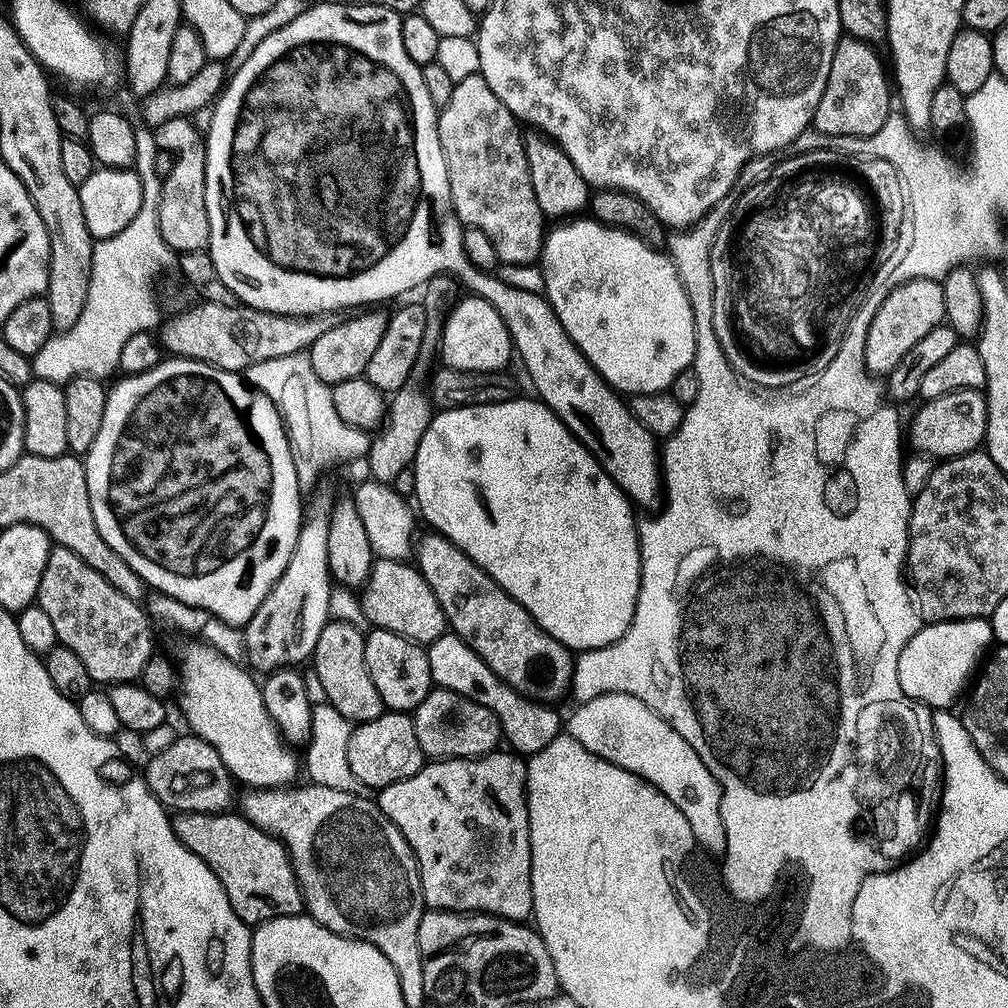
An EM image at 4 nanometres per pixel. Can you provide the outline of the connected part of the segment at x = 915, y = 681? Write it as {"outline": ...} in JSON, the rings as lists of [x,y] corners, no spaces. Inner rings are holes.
{"outline":[[[984,618],[947,620],[937,624],[925,623],[914,634],[914,638],[906,642],[906,646],[900,652],[899,685],[909,701],[917,700],[920,704],[929,704],[929,709],[932,710],[951,709],[952,703],[959,698],[964,683],[966,688],[973,679],[982,657],[989,651],[988,644],[992,643],[992,625]],[[976,663],[978,663],[977,668]],[[972,671],[974,671],[973,676]]]}

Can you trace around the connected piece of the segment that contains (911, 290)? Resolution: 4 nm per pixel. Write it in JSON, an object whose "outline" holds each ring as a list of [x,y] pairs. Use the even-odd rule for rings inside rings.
{"outline":[[[919,278],[903,281],[885,295],[885,301],[878,306],[870,322],[869,333],[866,334],[864,365],[868,367],[869,373],[880,378],[887,377],[908,350],[913,349],[935,327],[943,325],[945,320],[941,281]]]}

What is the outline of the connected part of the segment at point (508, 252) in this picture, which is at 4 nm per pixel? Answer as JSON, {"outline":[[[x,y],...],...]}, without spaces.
{"outline":[[[477,74],[455,81],[450,102],[439,109],[435,132],[441,140],[446,170],[449,171],[450,198],[453,199],[460,223],[469,229],[477,228],[492,243],[492,248],[502,263],[535,265],[539,261],[540,251],[544,249],[546,218],[534,198],[534,186],[530,186],[530,166],[524,149],[522,128],[512,112],[506,110],[498,94],[486,86],[484,76]]]}

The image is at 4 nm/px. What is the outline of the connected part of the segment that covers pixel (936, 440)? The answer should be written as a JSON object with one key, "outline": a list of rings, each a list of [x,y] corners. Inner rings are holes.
{"outline":[[[960,388],[920,404],[912,420],[912,444],[920,452],[935,458],[961,456],[983,445],[988,417],[988,398],[979,388]]]}

